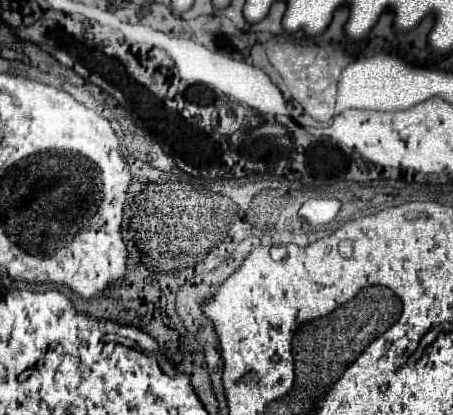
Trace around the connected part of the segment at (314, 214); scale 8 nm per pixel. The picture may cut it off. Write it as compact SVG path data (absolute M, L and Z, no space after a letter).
M330 197L308 199L300 207L300 217L306 219L310 225L324 225L324 223L330 223L338 215L340 207L342 203L338 199L330 199Z

